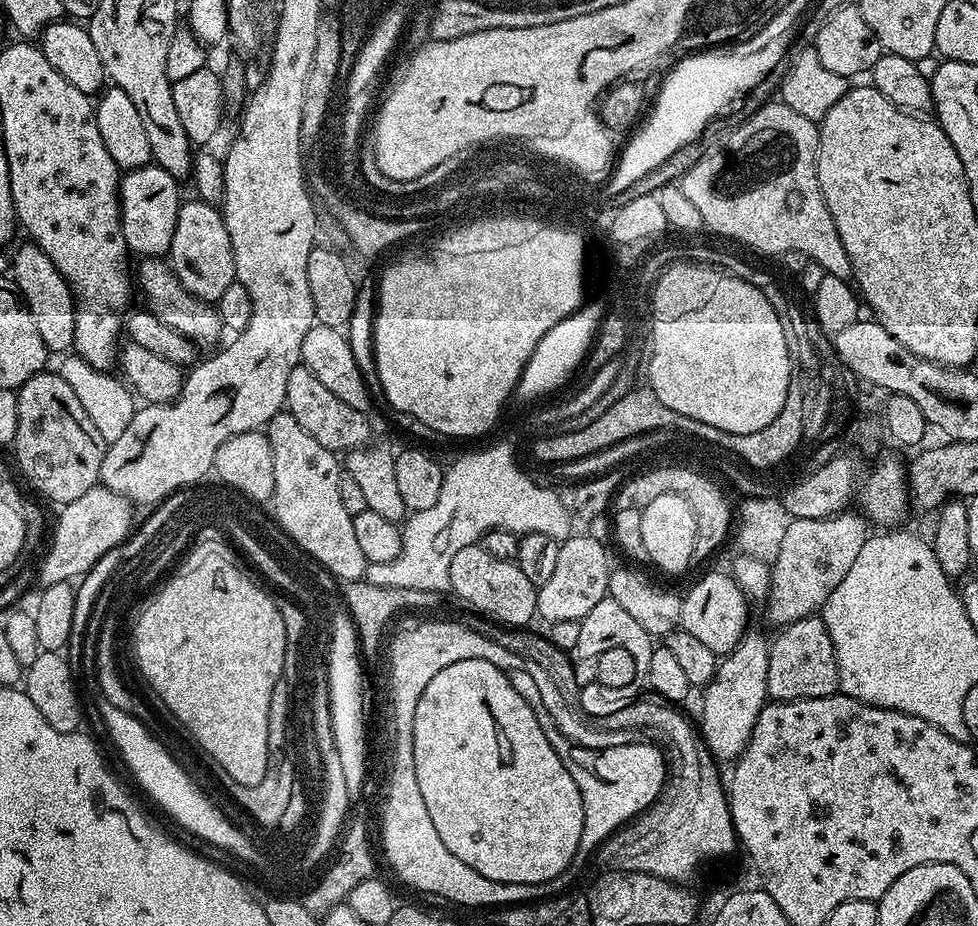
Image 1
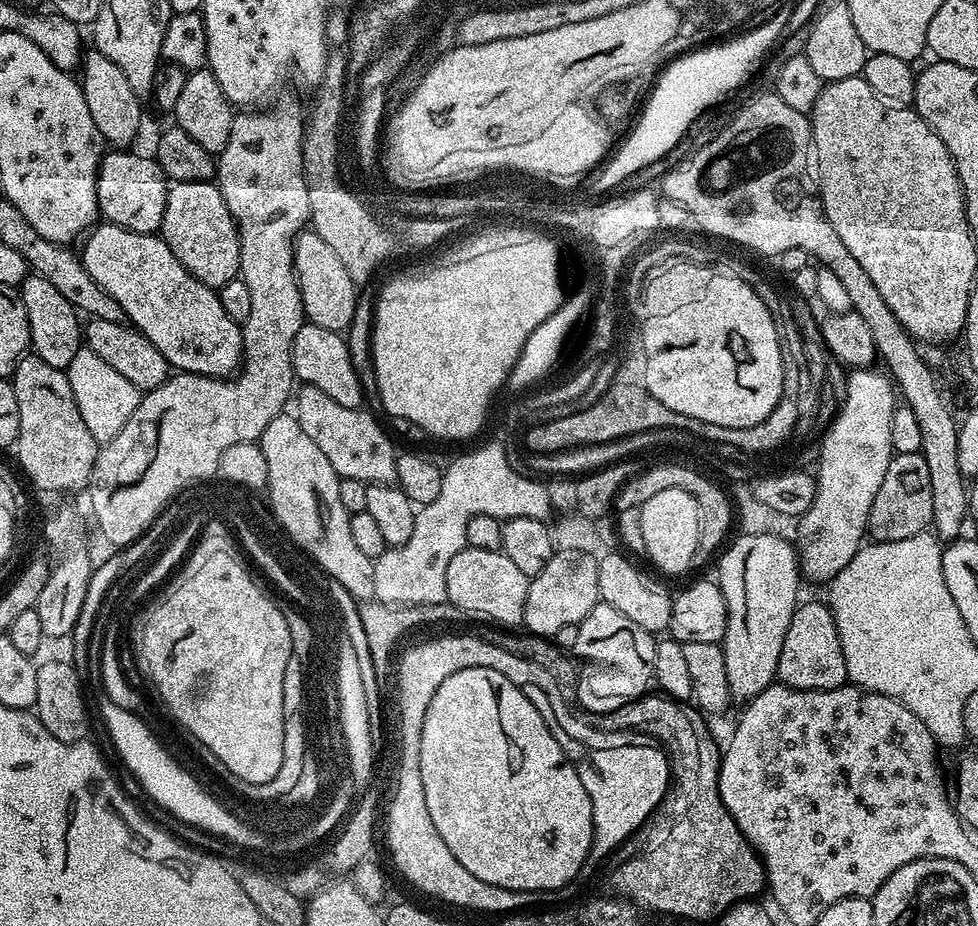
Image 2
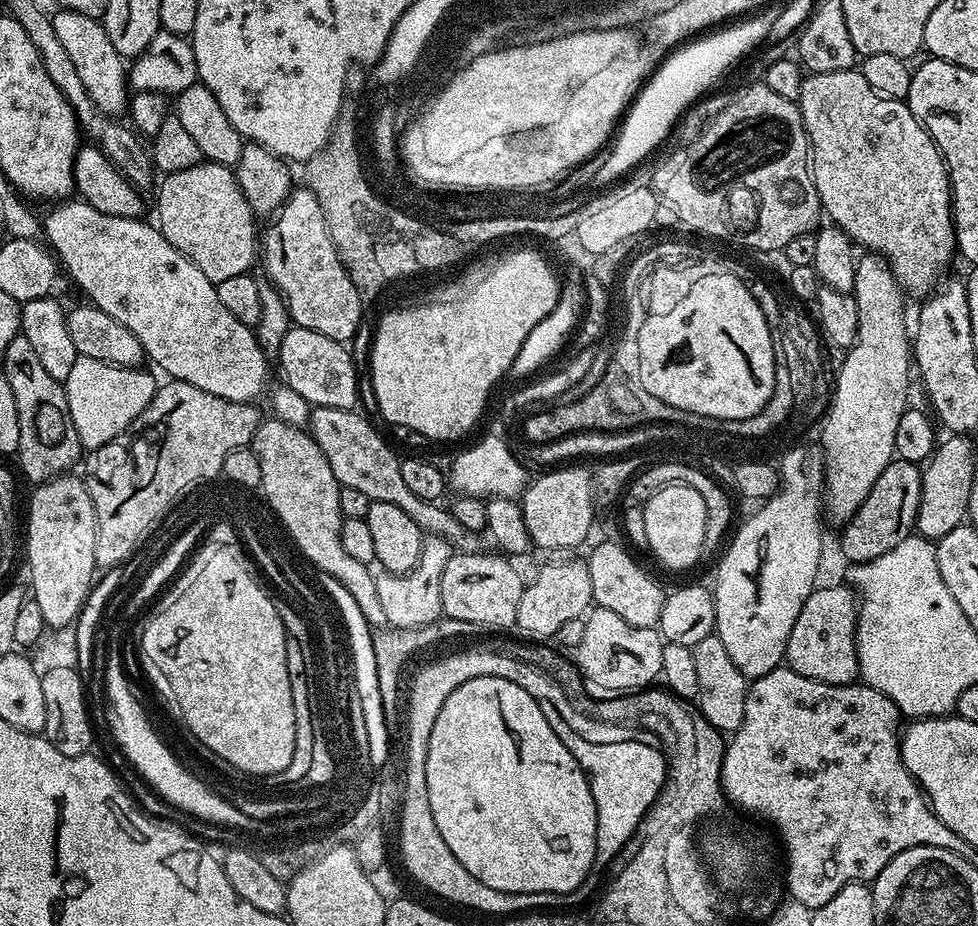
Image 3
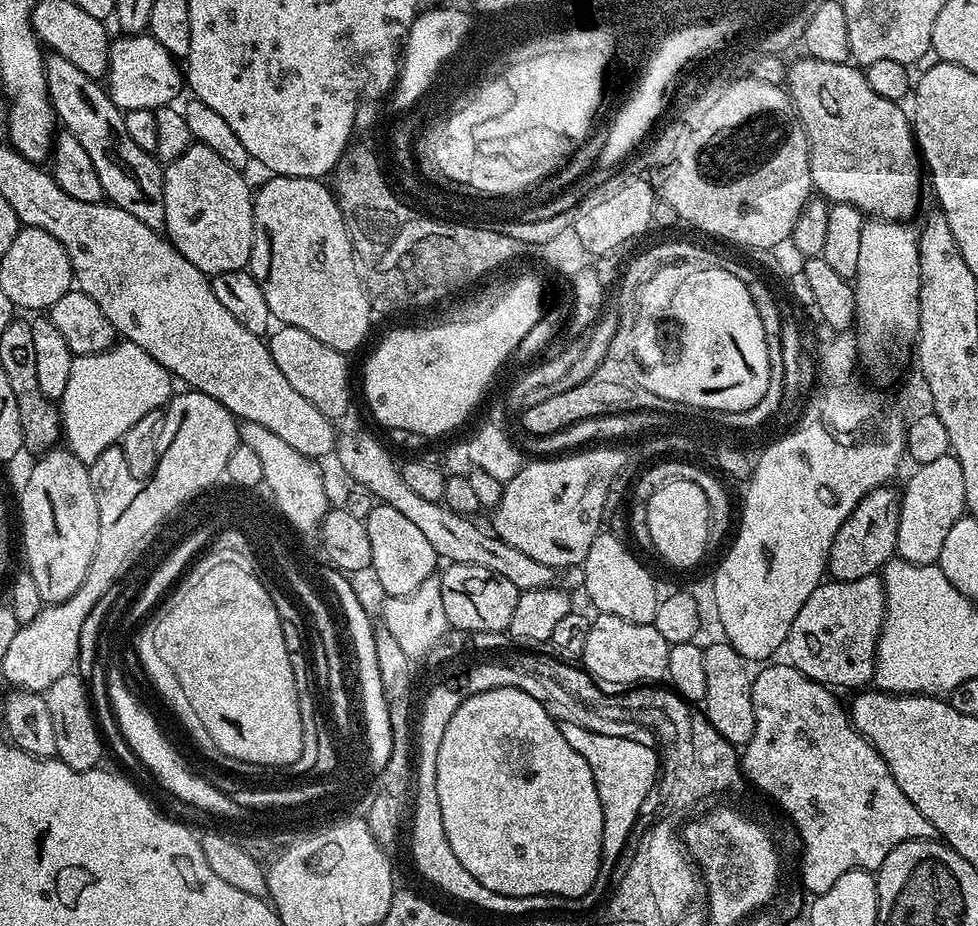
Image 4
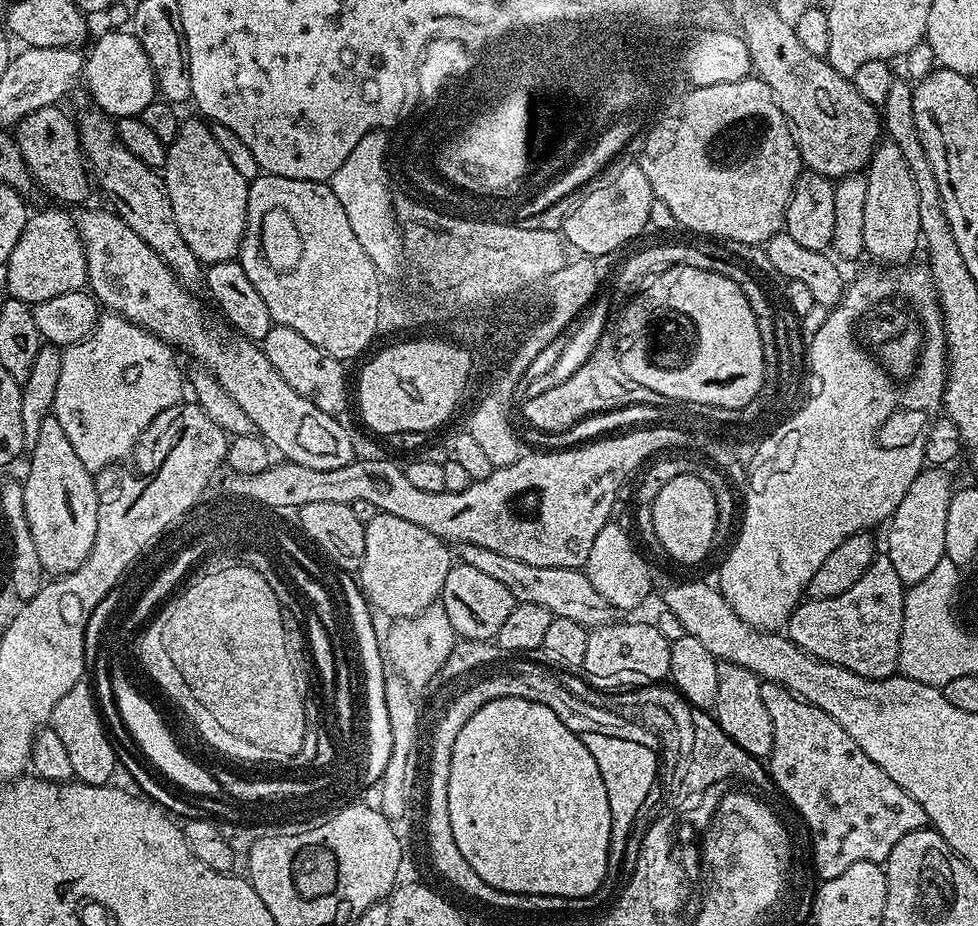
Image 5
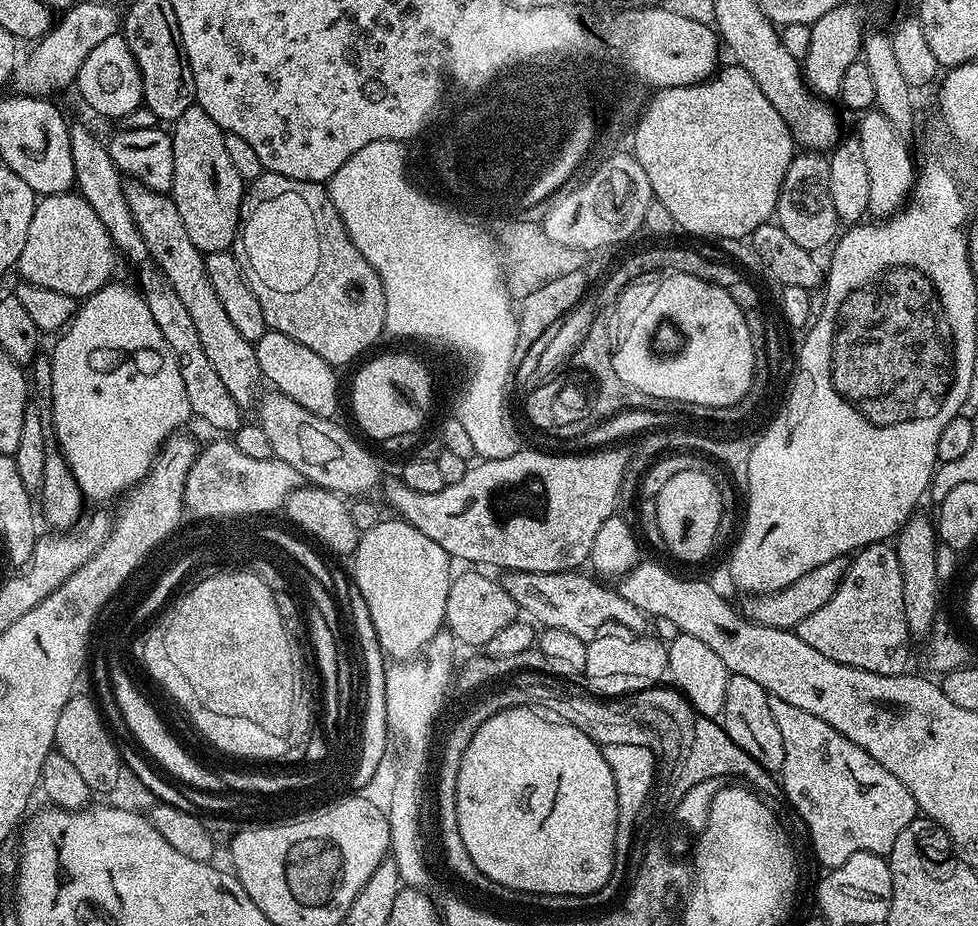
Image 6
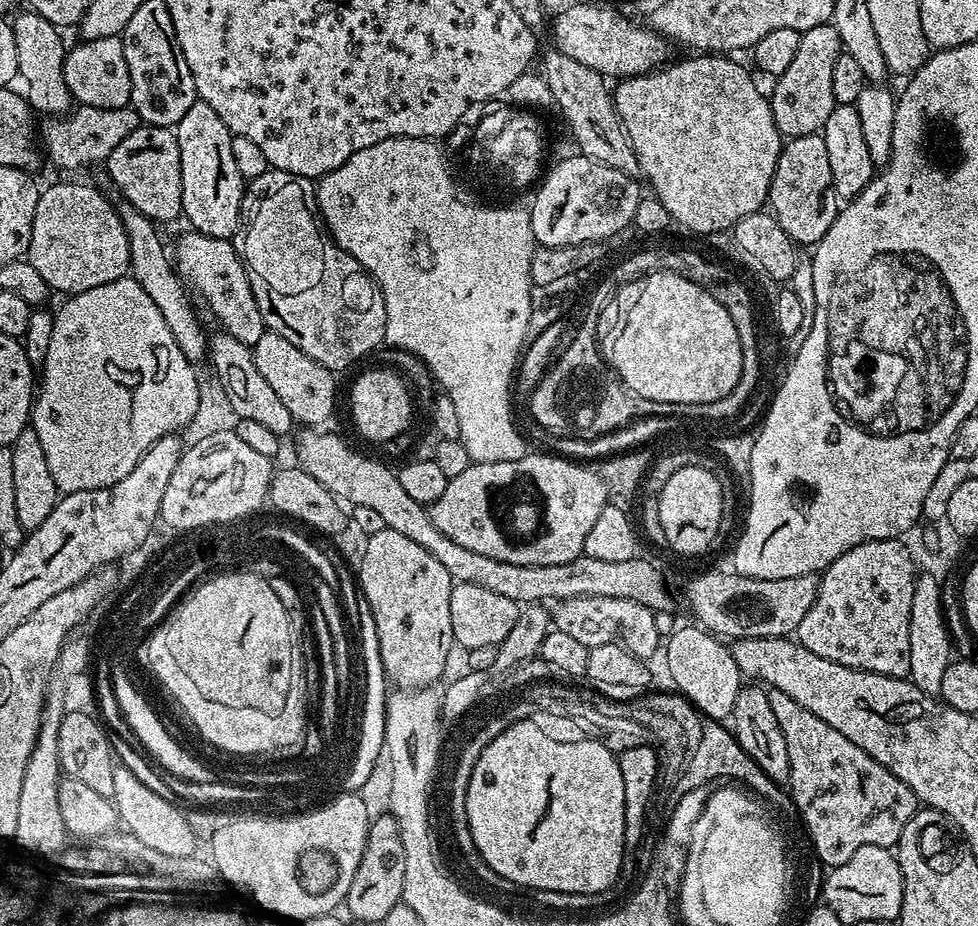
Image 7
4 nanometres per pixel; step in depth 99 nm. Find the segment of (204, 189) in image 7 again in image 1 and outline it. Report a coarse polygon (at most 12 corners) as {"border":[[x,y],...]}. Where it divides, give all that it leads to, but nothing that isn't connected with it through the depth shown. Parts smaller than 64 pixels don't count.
{"border":[[180,205],[168,256],[199,300],[237,283],[223,211]]}

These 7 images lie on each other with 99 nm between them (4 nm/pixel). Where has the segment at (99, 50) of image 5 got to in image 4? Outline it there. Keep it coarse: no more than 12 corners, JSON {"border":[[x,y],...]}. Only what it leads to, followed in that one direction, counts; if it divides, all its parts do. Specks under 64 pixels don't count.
{"border":[[151,34],[111,41],[106,87],[124,112],[162,108],[182,68]]}

